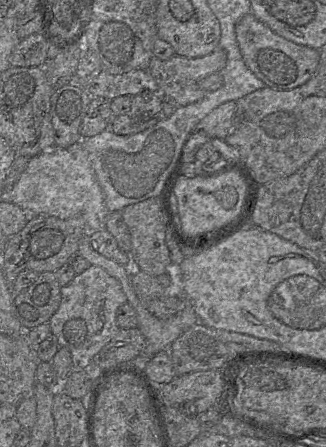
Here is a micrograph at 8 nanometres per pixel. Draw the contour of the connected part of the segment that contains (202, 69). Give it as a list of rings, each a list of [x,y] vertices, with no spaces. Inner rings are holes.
[[[217,47],[204,57],[174,55],[167,60],[153,57],[147,71],[156,80],[161,95],[169,96],[178,106],[185,106],[201,100],[208,93],[200,88],[199,81],[220,72],[226,62],[226,52]]]

